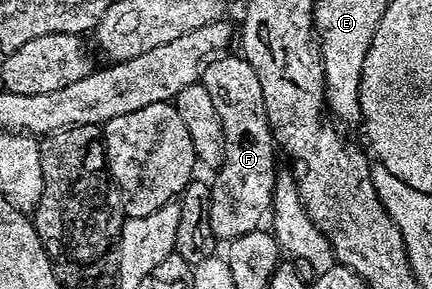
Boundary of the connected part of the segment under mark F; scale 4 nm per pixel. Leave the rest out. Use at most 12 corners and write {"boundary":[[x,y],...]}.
{"boundary":[[243,54],[202,76],[222,117],[210,183],[220,241],[261,230],[278,148],[258,73]]}

